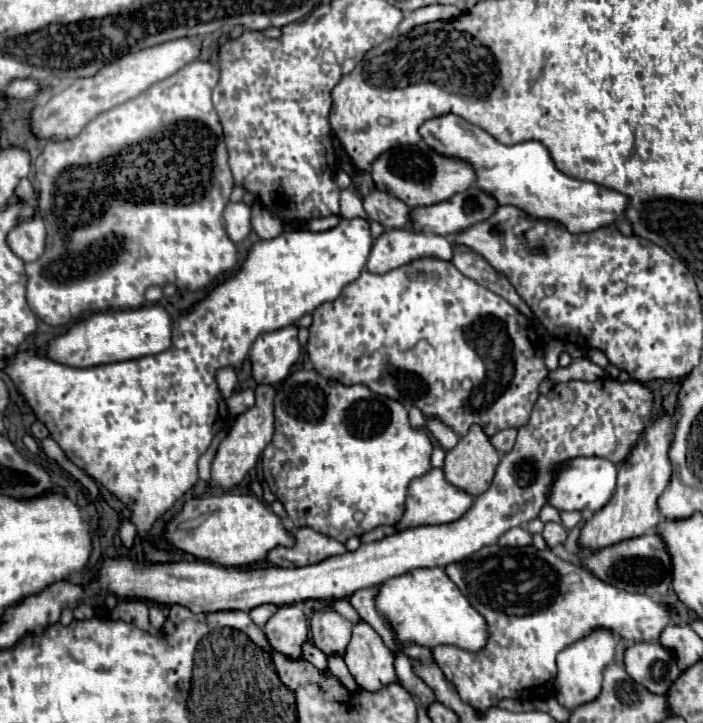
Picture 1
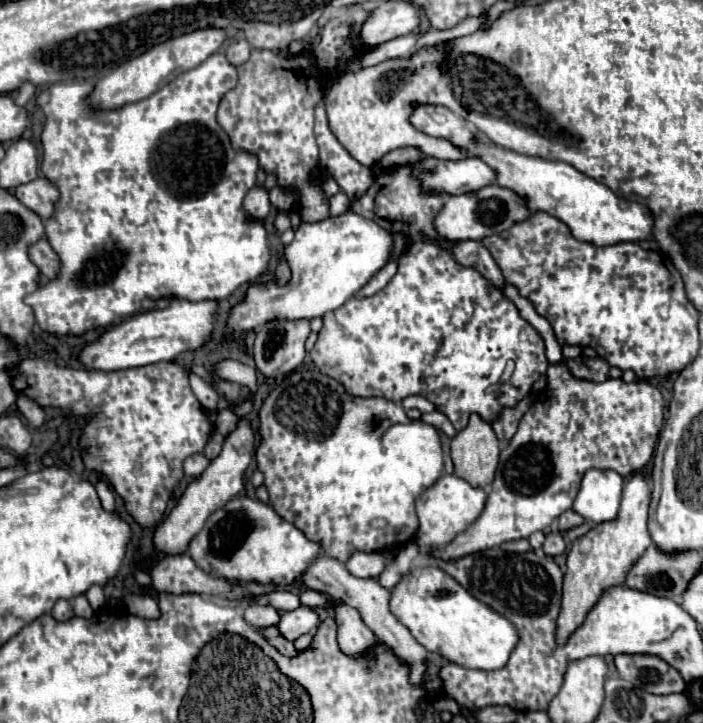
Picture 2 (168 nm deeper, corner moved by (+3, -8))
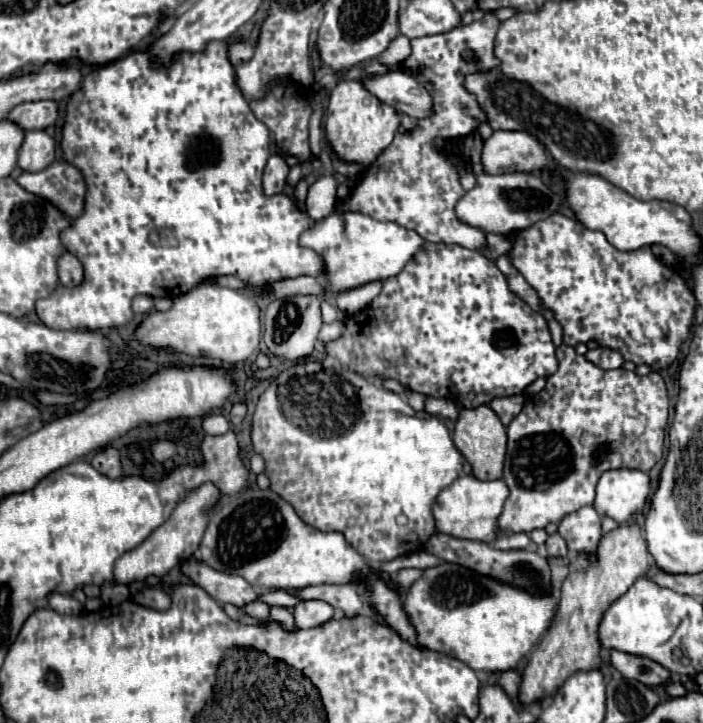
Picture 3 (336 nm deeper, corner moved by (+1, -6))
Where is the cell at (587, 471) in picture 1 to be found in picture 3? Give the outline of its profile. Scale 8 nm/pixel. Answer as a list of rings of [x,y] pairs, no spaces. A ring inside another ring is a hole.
[[[607,470],[601,474],[595,490],[595,510],[623,524],[643,510],[651,494],[649,476],[639,470]]]

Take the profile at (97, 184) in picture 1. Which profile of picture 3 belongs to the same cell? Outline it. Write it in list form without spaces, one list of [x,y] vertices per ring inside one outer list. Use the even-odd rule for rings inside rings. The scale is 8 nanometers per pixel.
[[[211,42],[203,52],[197,52],[197,54],[183,52],[179,54],[179,58],[175,58],[171,68],[153,68],[149,64],[147,52],[133,52],[121,58],[121,62],[111,62],[109,66],[91,70],[81,82],[81,90],[71,94],[67,102],[67,110],[65,110],[65,122],[61,128],[63,160],[81,170],[85,178],[85,186],[87,186],[85,212],[77,220],[73,220],[69,228],[61,232],[61,242],[67,252],[79,258],[85,270],[85,278],[79,286],[73,286],[73,288],[57,286],[51,292],[51,296],[37,300],[35,306],[37,306],[39,320],[53,330],[105,330],[105,328],[125,326],[127,322],[133,320],[131,302],[137,294],[147,294],[153,298],[159,298],[159,296],[171,298],[171,290],[173,290],[173,298],[177,298],[179,294],[193,290],[197,284],[209,278],[233,276],[233,274],[249,284],[263,284],[263,282],[271,282],[279,278],[295,278],[301,274],[321,276],[323,274],[321,258],[313,250],[299,246],[299,234],[305,228],[313,226],[313,220],[291,198],[283,194],[265,198],[263,194],[261,176],[263,176],[263,168],[271,152],[269,146],[271,146],[269,130],[265,128],[263,122],[259,122],[253,116],[245,96],[241,94],[237,86],[235,68],[227,58],[227,42]]]

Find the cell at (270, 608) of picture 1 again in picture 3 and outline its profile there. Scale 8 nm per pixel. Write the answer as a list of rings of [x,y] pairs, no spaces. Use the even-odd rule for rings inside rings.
[[[251,602],[249,606],[245,606],[243,608],[245,610],[245,614],[249,614],[249,616],[253,616],[253,618],[259,618],[259,620],[269,620],[269,604],[265,604],[265,602]]]

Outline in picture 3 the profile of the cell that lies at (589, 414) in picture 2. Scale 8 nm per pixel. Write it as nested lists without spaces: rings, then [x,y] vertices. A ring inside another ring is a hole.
[[[561,344],[557,348],[557,362],[559,362],[559,370],[555,374],[551,374],[547,378],[547,386],[539,392],[529,396],[529,400],[525,402],[521,414],[509,424],[507,428],[507,458],[505,458],[505,470],[503,470],[503,482],[509,488],[509,498],[503,506],[501,516],[497,518],[497,530],[499,532],[531,532],[535,528],[545,528],[549,522],[559,522],[563,516],[593,504],[595,498],[595,484],[597,478],[611,468],[629,468],[629,470],[641,470],[647,472],[655,466],[655,462],[663,456],[663,440],[665,440],[665,430],[667,430],[667,422],[669,422],[669,396],[667,396],[667,388],[663,378],[657,372],[649,372],[647,376],[637,376],[635,372],[617,368],[617,370],[601,370],[595,364],[587,362],[583,356],[579,356],[575,352],[575,348]]]

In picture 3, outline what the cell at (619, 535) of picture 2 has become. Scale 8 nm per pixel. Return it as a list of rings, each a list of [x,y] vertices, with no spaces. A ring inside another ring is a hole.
[[[631,518],[629,522],[621,524],[619,528],[607,532],[601,536],[597,550],[595,550],[595,560],[591,560],[589,554],[577,554],[571,564],[569,564],[569,576],[565,578],[563,586],[561,586],[561,598],[559,604],[555,608],[555,618],[547,630],[547,634],[543,636],[541,644],[531,652],[527,666],[523,670],[523,682],[521,682],[521,692],[519,692],[519,700],[521,704],[533,704],[543,700],[547,694],[557,692],[557,688],[577,670],[591,670],[597,668],[601,658],[597,656],[601,652],[601,646],[597,642],[597,626],[603,618],[603,612],[609,608],[611,602],[615,602],[621,594],[625,594],[629,590],[629,586],[643,576],[647,566],[647,542],[643,538],[643,528],[637,524],[635,518]]]

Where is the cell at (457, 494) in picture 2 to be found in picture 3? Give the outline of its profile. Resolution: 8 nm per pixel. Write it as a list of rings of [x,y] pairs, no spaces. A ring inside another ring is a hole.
[[[459,476],[451,486],[443,488],[433,502],[433,518],[437,532],[449,534],[453,538],[477,540],[491,544],[497,536],[497,516],[503,510],[503,502],[507,500],[509,490],[503,480],[477,480],[475,476]]]

